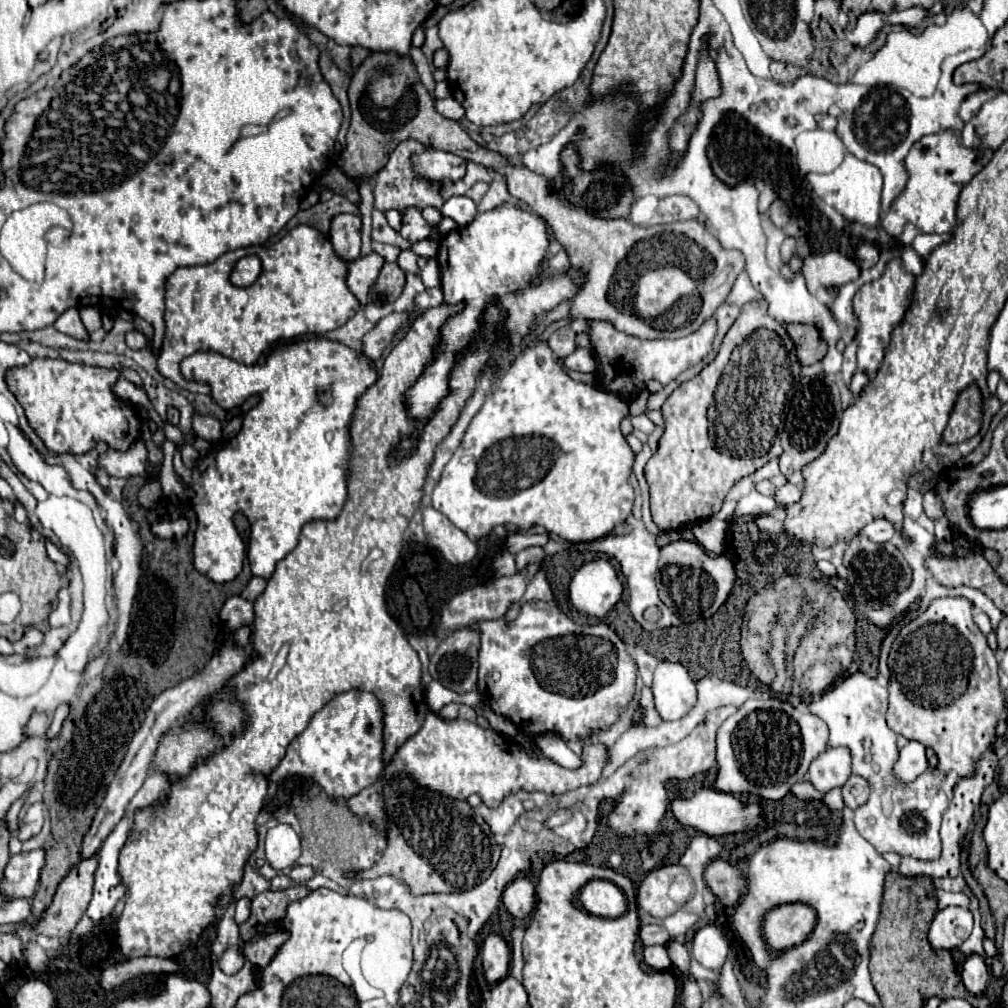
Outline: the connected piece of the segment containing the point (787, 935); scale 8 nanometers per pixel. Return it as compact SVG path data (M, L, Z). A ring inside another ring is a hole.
M782 904L764 918L764 940L774 950L788 950L808 938L816 924L816 910L808 904Z

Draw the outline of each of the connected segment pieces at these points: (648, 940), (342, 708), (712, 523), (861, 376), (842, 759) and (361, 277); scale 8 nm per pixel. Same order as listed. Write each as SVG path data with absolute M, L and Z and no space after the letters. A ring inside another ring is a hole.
M646 924L646 926L640 926L640 940L644 946L650 946L650 944L668 944L670 940L670 934L664 926L658 926L658 924Z
M352 690L352 692L338 694L318 714L312 716L308 728L302 734L298 734L294 738L294 742L290 742L286 756L282 758L282 762L270 776L270 782L276 782L282 776L300 774L300 776L306 776L306 778L312 778L314 782L318 782L332 798L350 798L350 796L356 796L366 786L372 786L378 780L382 768L384 768L384 764L382 764L382 710L380 710L380 704L378 704L378 700L374 700L374 704L372 704L372 694Z
M708 518L708 520L698 522L698 524L692 528L692 532L694 532L698 544L704 546L704 550L714 552L714 554L722 554L726 528L728 528L726 522L718 520L718 518Z
M856 370L856 372L854 372L854 376L852 376L852 384L850 384L852 394L854 394L854 396L858 396L858 394L862 392L862 386L866 386L866 382L868 382L868 380L870 380L870 378L868 378L868 372Z
M848 746L826 748L810 764L810 782L816 790L828 792L834 786L842 786L850 778L852 756Z
M376 252L348 262L346 284L348 284L350 292L360 300L360 304L368 302L368 288L374 284L382 264L384 264L384 260Z

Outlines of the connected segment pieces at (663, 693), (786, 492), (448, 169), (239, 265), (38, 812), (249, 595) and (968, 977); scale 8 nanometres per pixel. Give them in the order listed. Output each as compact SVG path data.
M660 662L654 672L652 692L662 720L678 720L686 716L698 702L696 682L682 664Z
M786 484L782 488L778 488L776 492L776 502L782 504L782 506L788 506L788 504L794 504L802 498L802 488L794 486L794 484Z
M426 150L420 156L414 156L414 166L418 174L422 174L426 180L442 180L454 182L464 176L464 160L452 152L442 150Z
M244 256L236 262L230 274L230 282L234 286L250 286L256 282L258 274L260 274L260 260L256 256Z
M38 802L28 808L26 818L22 820L22 826L18 830L18 838L28 840L28 838L36 836L42 830L42 826L44 826L44 804Z
M252 576L250 578L250 582L246 584L246 588L242 590L242 598L246 598L246 600L250 600L250 602L254 602L260 594L262 594L262 590L266 588L266 580L264 578L260 578L260 576Z
M974 952L966 954L964 966L962 966L962 982L964 982L966 990L972 994L984 994L988 976L990 976L990 972L988 972L984 958Z

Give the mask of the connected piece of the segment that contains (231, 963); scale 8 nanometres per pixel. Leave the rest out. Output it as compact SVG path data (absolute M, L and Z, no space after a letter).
M228 948L220 958L220 970L228 976L236 974L242 968L242 964L244 964L244 956L240 950L234 950L234 948Z

